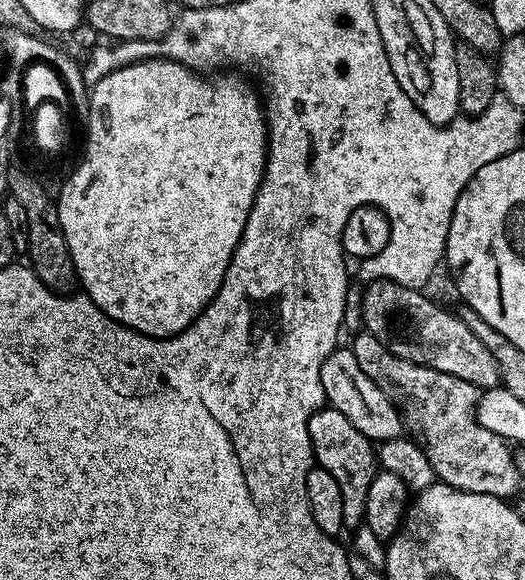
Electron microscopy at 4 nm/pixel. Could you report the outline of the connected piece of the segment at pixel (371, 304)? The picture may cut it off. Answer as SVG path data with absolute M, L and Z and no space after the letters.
M389 280L372 281L368 285L361 302L361 314L364 328L370 335L382 342L384 347L395 356L416 365L432 367L439 372L447 372L451 376L459 376L459 380L467 380L479 388L497 388L502 385L501 372L489 350L481 344L481 340L467 328L458 315L453 316L445 309L437 306L425 292L407 288Z

